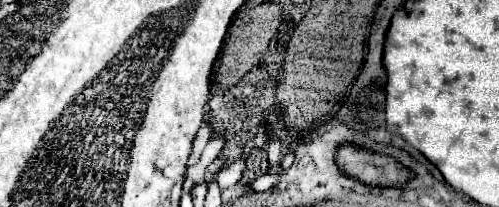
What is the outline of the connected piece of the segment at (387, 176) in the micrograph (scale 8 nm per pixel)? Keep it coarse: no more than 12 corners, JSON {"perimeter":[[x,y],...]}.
{"perimeter":[[353,143],[335,163],[371,189],[399,187],[415,177],[393,157]]}

